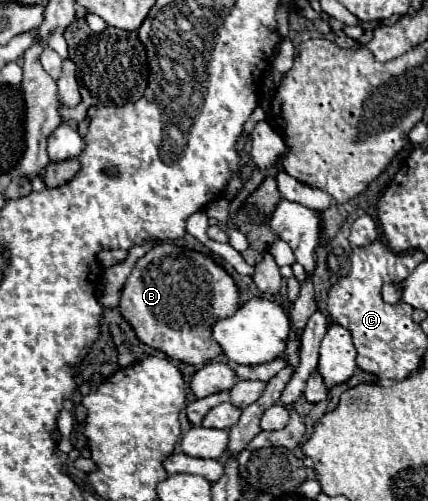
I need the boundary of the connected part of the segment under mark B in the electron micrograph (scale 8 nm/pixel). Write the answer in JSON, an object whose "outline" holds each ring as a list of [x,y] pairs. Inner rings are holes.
{"outline":[[[155,244],[137,260],[121,290],[119,308],[141,342],[165,352],[173,360],[203,366],[221,354],[211,328],[215,322],[235,314],[239,292],[233,278],[211,258],[175,244]]]}

